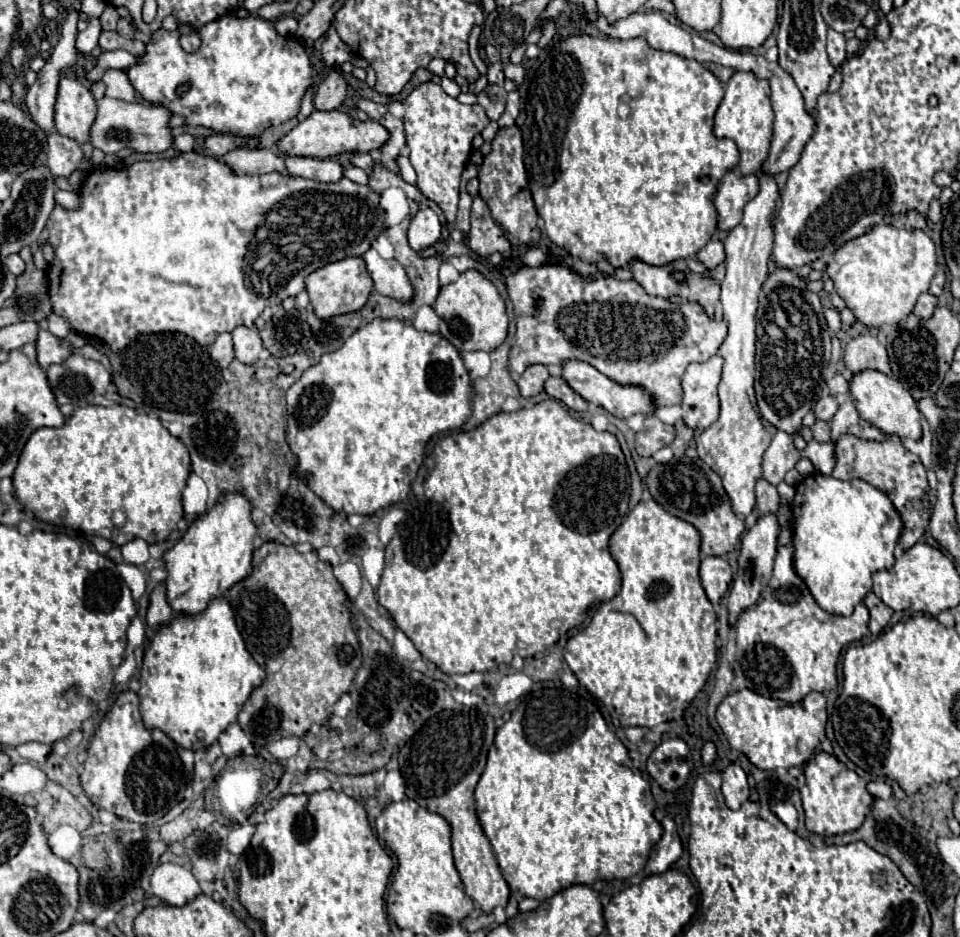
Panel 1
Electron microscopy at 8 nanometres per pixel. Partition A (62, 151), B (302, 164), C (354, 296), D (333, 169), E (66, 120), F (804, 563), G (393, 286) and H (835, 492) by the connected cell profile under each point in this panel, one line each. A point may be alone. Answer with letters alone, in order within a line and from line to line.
A
B D
C
E
F H
G

